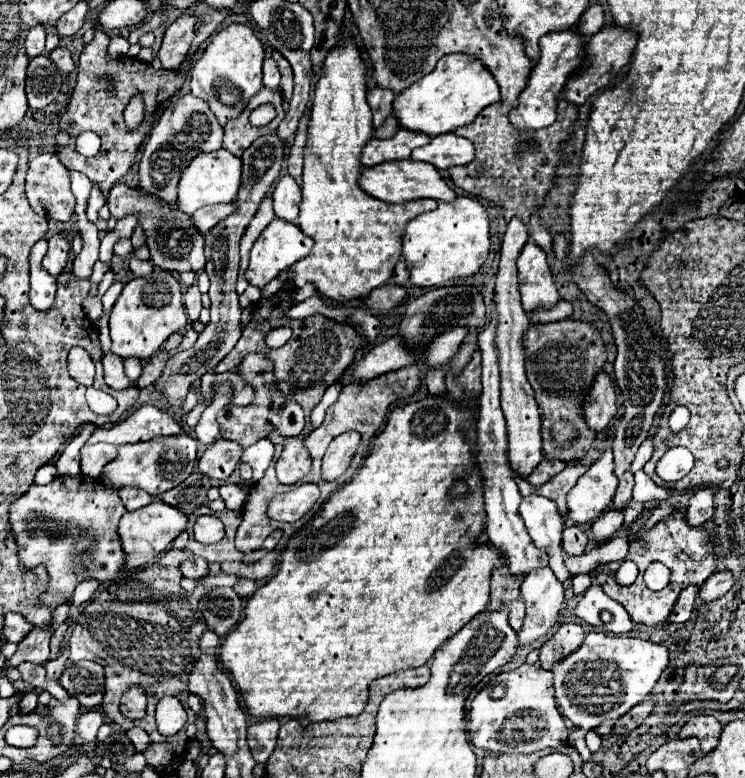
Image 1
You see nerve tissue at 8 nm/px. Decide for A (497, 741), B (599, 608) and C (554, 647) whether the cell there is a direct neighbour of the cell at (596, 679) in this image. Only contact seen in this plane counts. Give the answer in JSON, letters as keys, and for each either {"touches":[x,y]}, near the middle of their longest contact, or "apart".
{"A":{"touches":[554,695]},"B":{"touches":[616,634]},"C":{"touches":[565,656]}}

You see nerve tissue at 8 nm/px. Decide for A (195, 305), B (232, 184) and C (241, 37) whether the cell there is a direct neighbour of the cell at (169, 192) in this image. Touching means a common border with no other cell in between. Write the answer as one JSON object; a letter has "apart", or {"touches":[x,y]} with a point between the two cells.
{"A":"apart","B":{"touches":[190,164]},"C":{"touches":[209,107]}}

